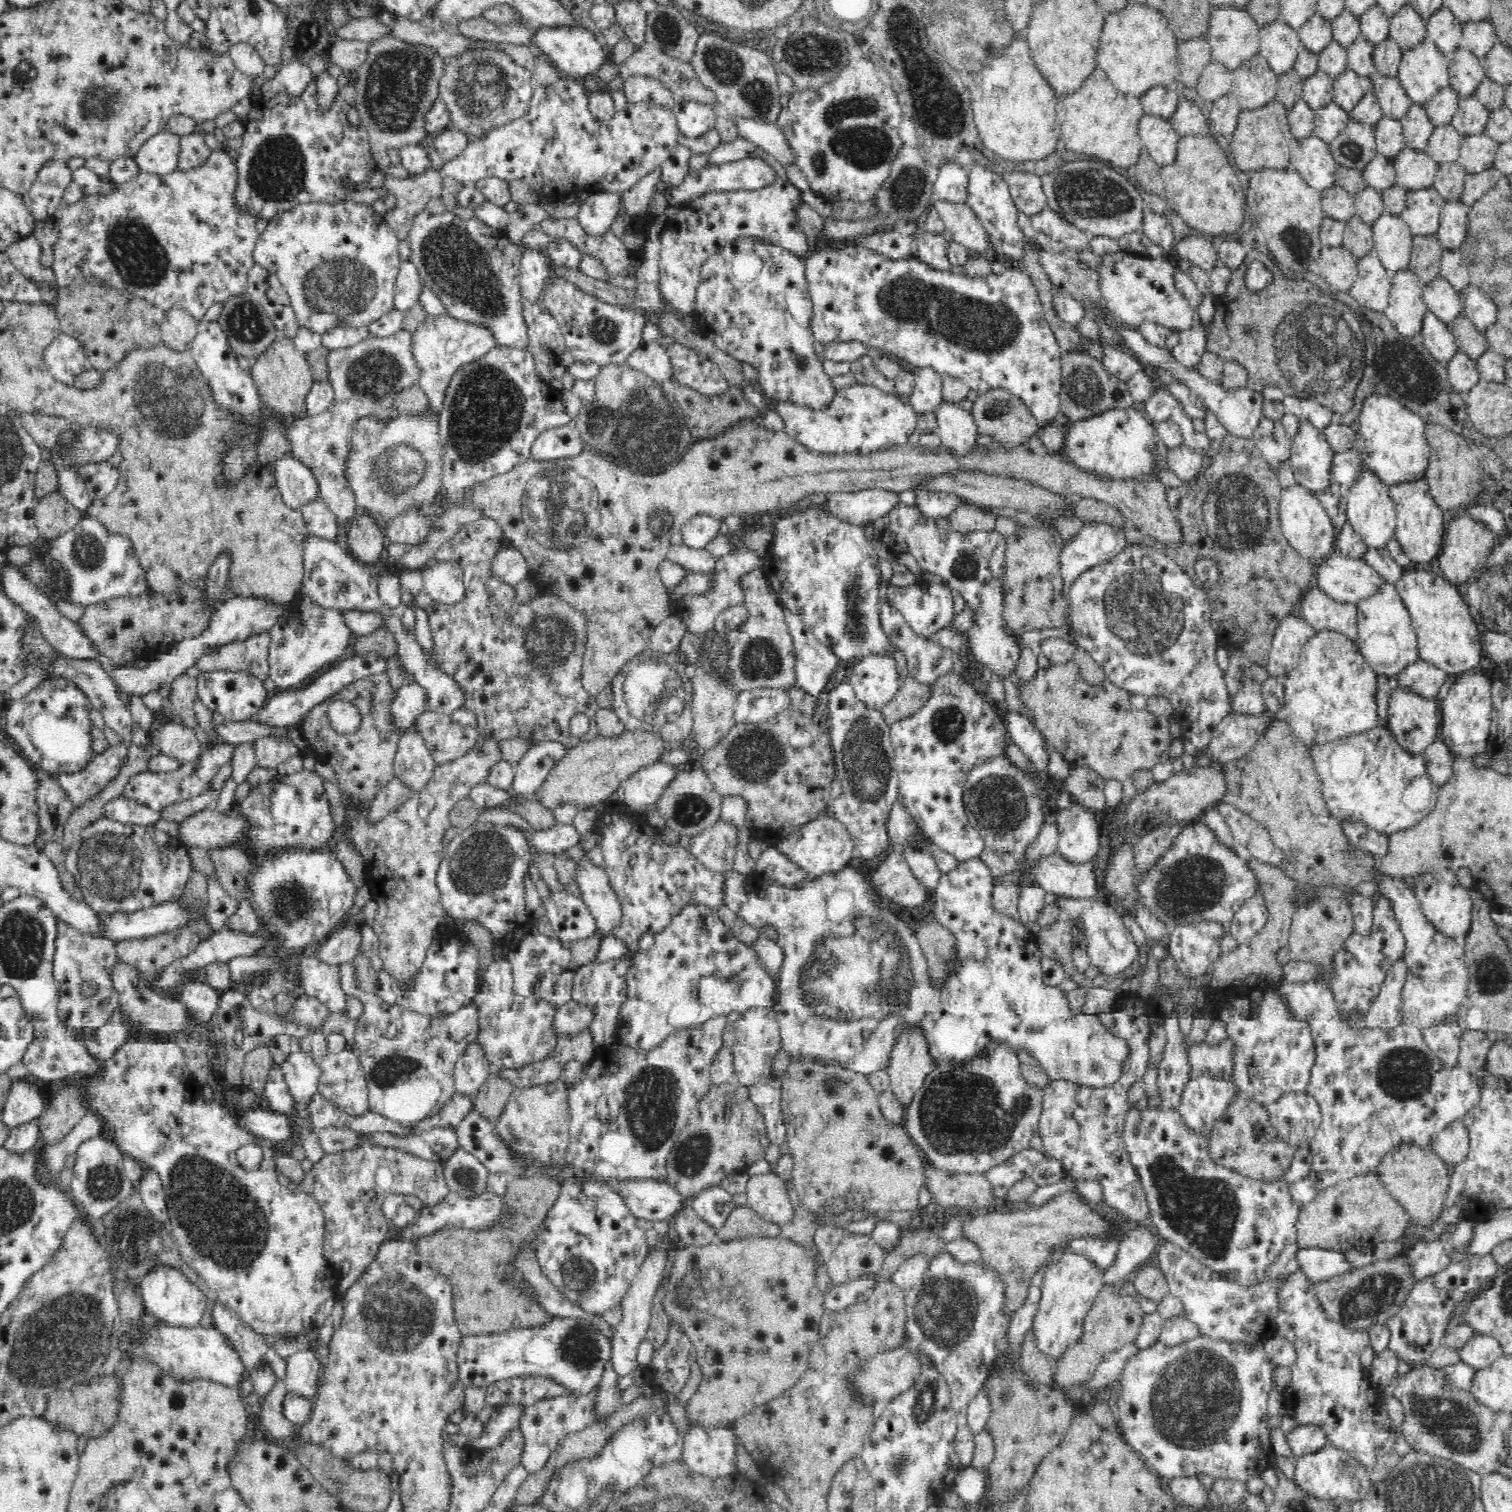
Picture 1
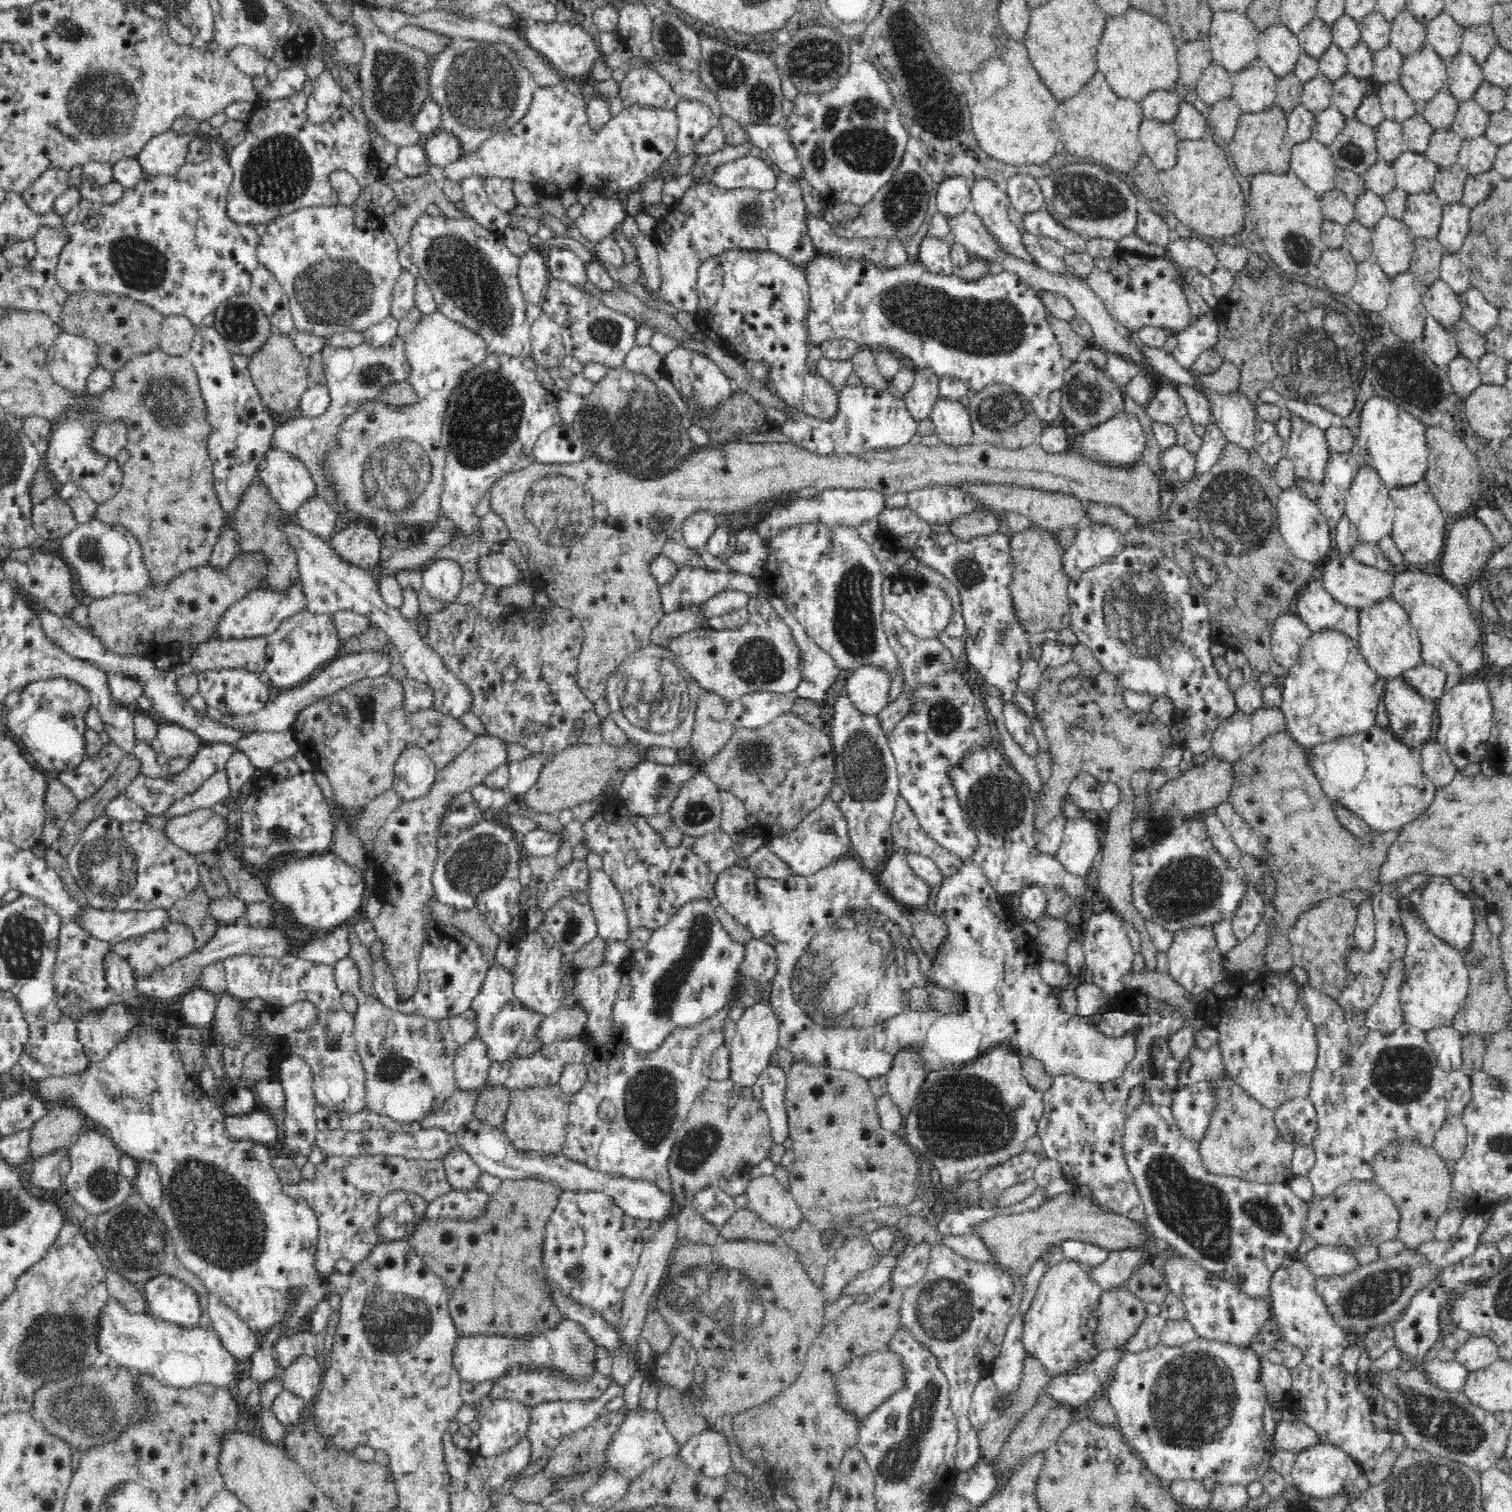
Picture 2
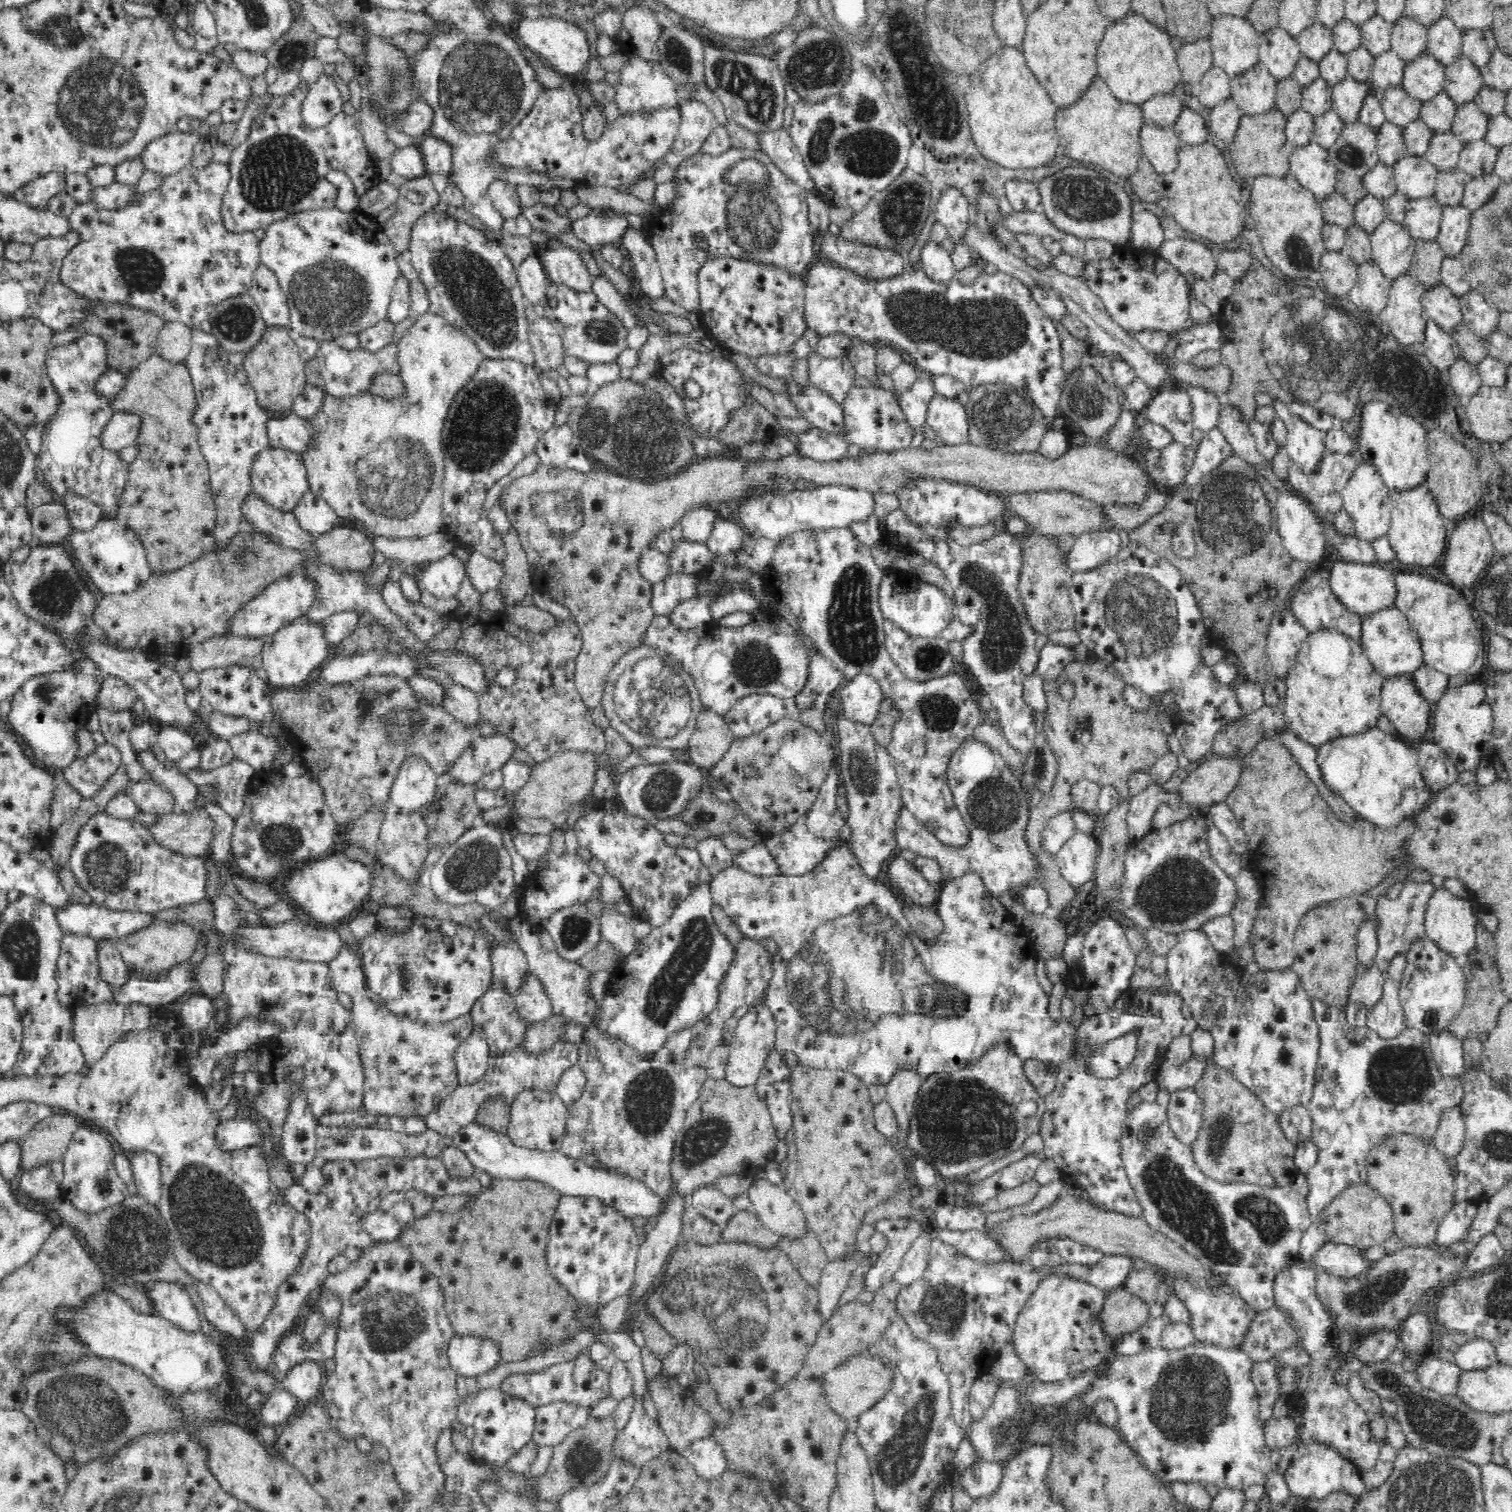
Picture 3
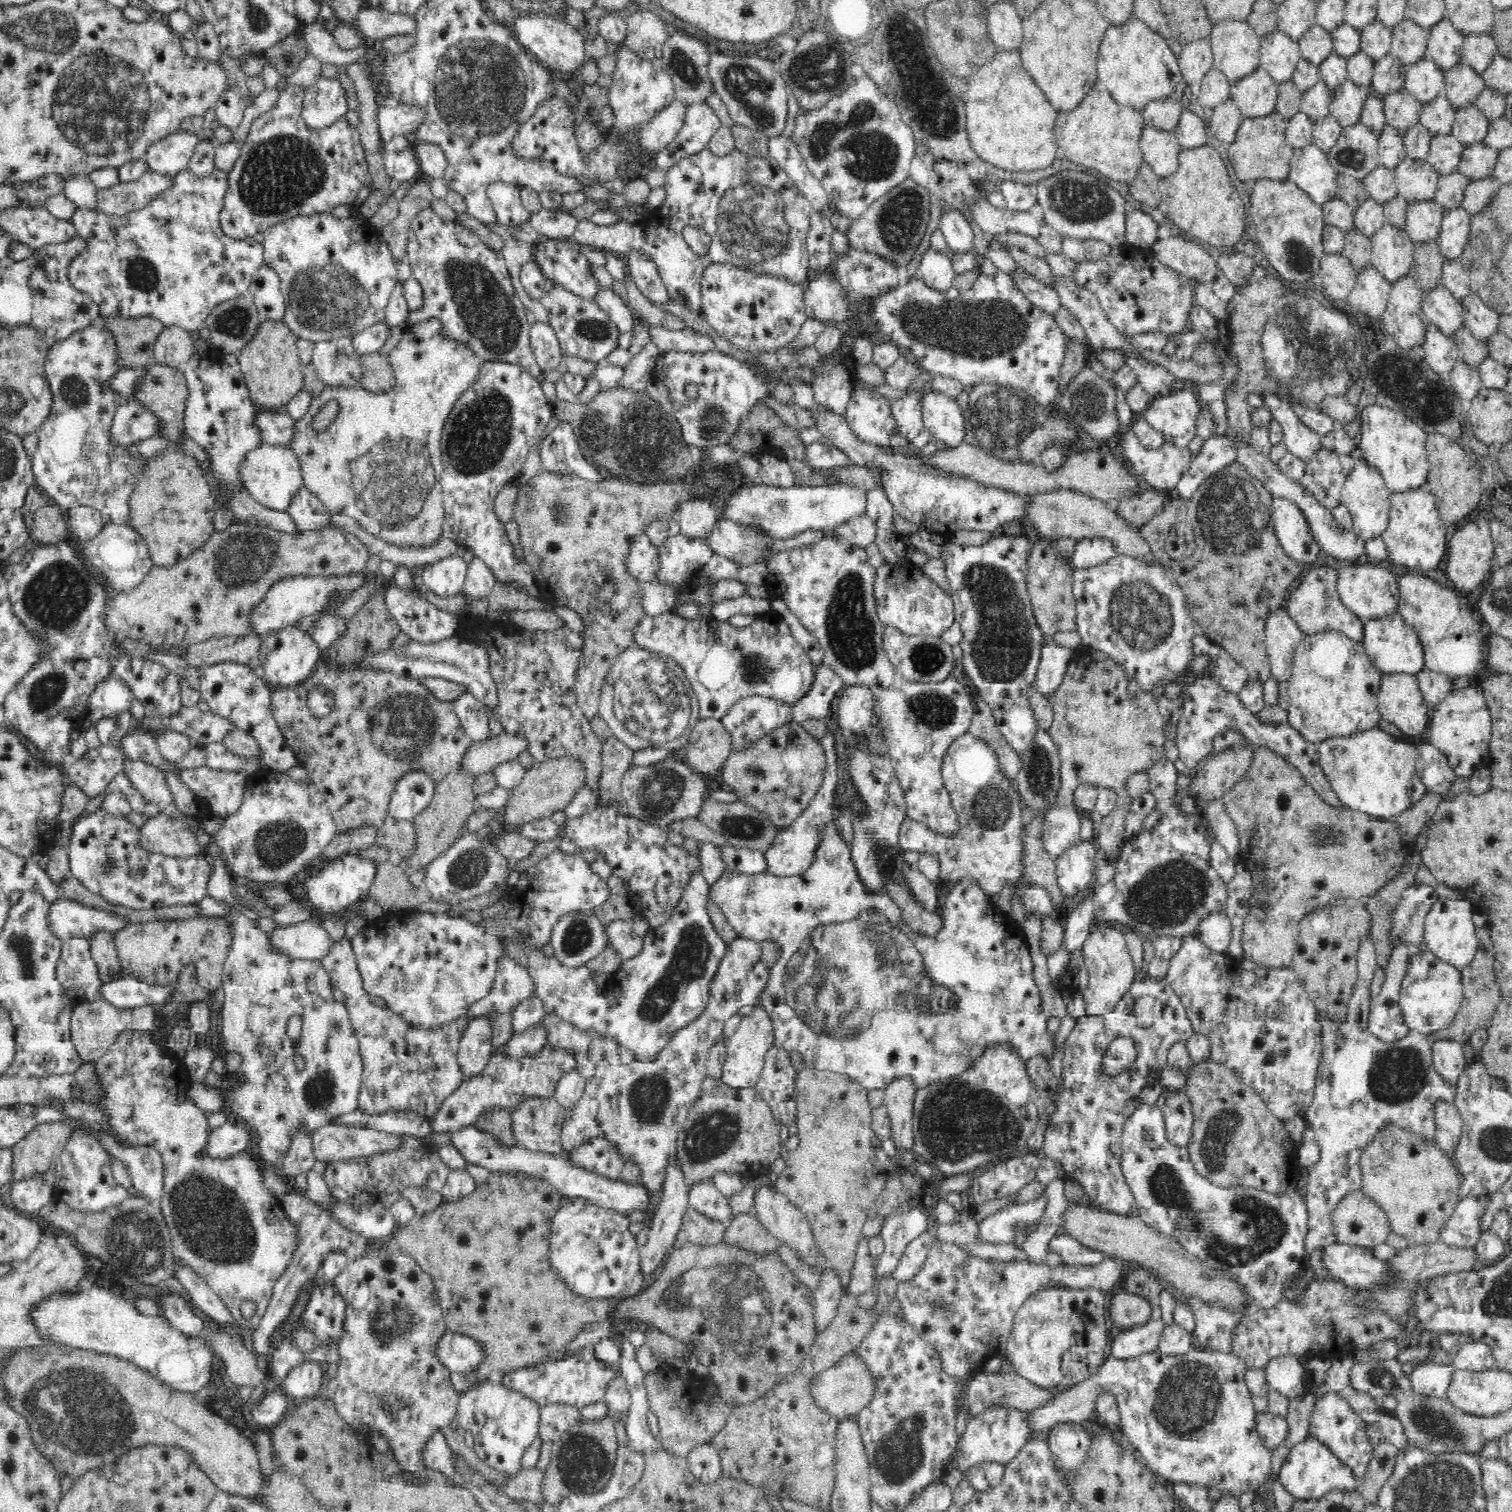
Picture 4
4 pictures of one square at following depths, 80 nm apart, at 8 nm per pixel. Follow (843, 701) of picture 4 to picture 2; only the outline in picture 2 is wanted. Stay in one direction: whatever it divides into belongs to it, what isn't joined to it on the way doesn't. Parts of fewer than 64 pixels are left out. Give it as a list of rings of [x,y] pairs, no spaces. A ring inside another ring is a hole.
[[[862,664],[844,676],[850,699],[860,711],[877,715],[888,704],[894,677],[886,668]]]

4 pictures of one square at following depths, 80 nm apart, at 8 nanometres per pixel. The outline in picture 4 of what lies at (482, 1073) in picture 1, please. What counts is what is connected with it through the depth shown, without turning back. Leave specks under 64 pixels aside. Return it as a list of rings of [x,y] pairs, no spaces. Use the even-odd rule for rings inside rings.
[[[484,1018],[470,1019],[469,1028],[460,1042],[457,1063],[464,1080],[475,1078],[485,1072],[486,1064],[495,1053],[490,1023]]]

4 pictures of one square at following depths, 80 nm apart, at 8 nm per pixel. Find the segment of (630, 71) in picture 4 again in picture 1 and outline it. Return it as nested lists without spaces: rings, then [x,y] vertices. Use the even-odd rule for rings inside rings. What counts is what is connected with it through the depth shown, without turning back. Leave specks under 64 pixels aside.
[[[629,76],[623,90],[628,104],[654,103],[672,108],[676,101],[673,93],[662,82],[648,77]]]

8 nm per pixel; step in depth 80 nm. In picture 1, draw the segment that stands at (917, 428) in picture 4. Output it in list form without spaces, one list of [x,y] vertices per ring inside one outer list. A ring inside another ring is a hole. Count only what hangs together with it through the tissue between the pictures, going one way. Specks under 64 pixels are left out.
[[[932,367],[916,368],[915,386],[908,402],[918,414],[936,410],[942,402],[944,376]]]

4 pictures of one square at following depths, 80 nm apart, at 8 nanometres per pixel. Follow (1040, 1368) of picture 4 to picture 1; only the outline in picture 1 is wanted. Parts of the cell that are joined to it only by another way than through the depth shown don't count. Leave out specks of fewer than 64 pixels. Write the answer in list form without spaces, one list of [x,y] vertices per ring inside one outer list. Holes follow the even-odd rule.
[[[1069,1243],[1056,1264],[1049,1261],[1044,1267],[1043,1282],[1039,1286],[1042,1299],[1032,1326],[1040,1350],[1056,1360],[1067,1344],[1079,1337],[1082,1319],[1104,1285],[1104,1271],[1084,1253],[1076,1253]]]

